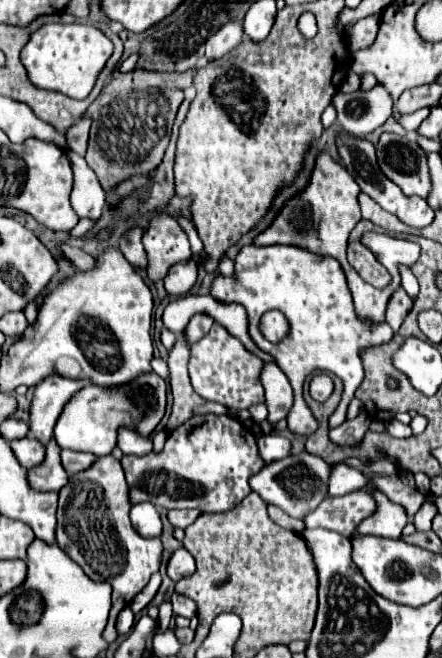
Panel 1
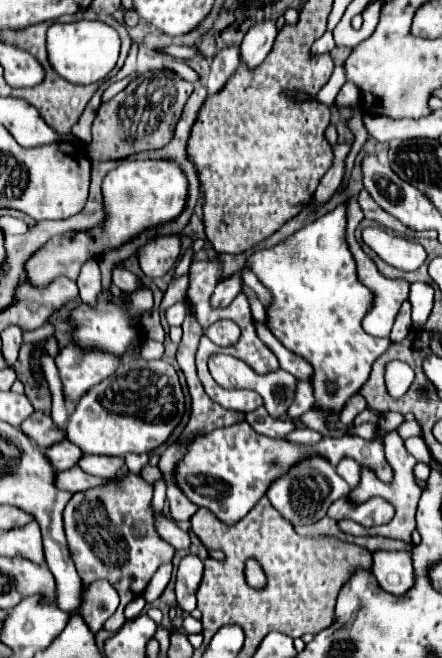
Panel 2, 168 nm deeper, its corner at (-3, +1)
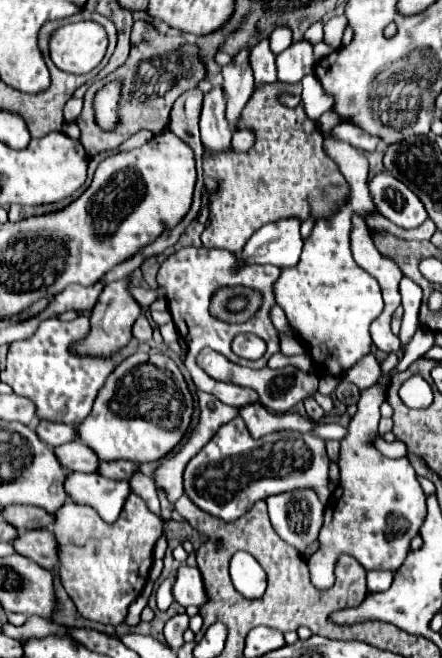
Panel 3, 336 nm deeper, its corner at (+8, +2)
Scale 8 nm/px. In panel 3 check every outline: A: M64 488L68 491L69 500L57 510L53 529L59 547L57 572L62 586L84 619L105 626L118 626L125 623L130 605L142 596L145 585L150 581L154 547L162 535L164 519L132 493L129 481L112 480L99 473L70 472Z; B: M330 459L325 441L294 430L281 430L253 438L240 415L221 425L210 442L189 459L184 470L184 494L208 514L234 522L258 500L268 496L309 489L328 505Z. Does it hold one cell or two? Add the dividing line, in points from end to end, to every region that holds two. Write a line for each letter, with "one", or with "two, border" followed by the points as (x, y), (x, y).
A: two, border (132, 493), (119, 512), (119, 516), (112, 523), (102, 519), (88, 505), (69, 500)
B: one

